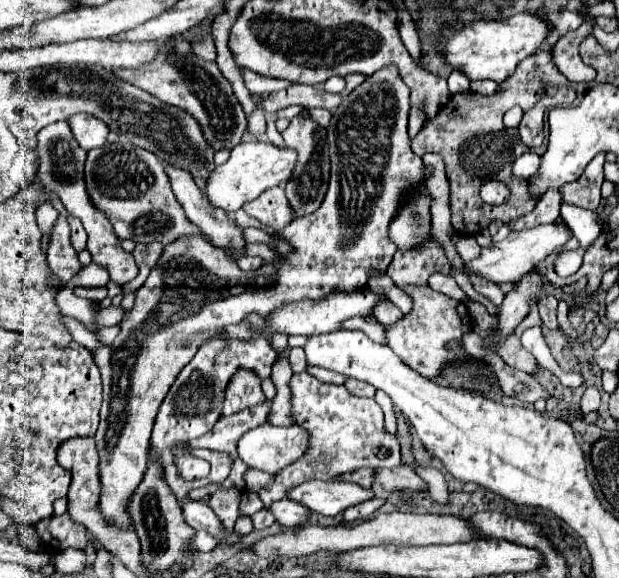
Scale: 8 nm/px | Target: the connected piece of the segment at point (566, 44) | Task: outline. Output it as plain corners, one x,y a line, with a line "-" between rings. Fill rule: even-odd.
584,21
575,31
566,33
556,45
554,45
554,63
556,67
572,81
592,81
596,71
592,67
586,67
578,55
578,43
584,37
590,37
594,33
594,23

